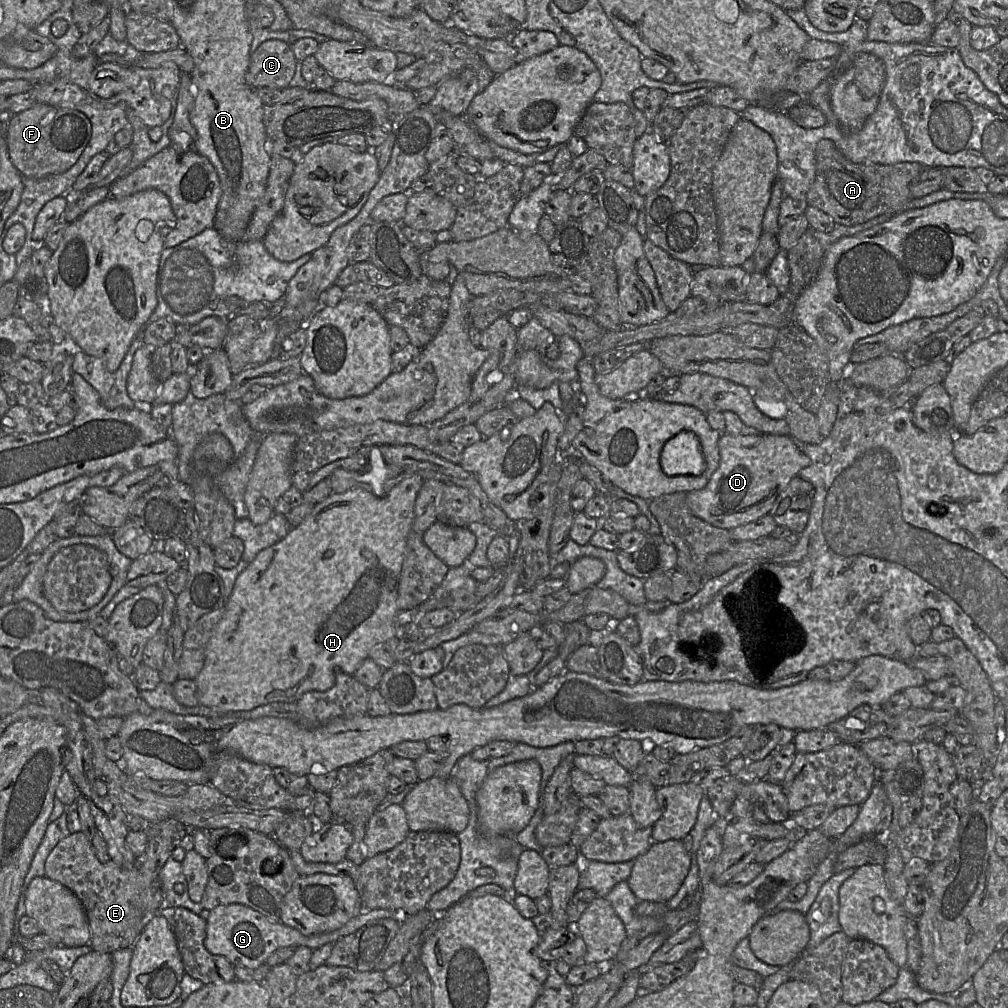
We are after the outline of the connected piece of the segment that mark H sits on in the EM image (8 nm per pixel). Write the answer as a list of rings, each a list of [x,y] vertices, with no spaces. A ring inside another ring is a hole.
[[[412,473],[393,486],[383,497],[371,491],[357,488],[341,494],[331,493],[326,499],[314,505],[304,521],[278,543],[260,551],[255,559],[236,578],[232,593],[224,605],[222,618],[215,626],[205,650],[204,665],[193,680],[197,688],[199,705],[218,713],[250,711],[273,702],[297,702],[308,691],[324,692],[335,684],[334,668],[339,667],[347,675],[353,675],[360,664],[368,658],[373,647],[400,634],[400,612],[397,606],[397,591],[407,537],[411,531],[417,494],[424,483],[418,473]]]

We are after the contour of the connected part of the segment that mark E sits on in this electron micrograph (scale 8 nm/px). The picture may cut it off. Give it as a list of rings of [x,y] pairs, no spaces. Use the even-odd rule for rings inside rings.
[[[82,832],[69,834],[59,841],[53,848],[45,861],[45,876],[57,881],[69,888],[83,904],[90,927],[90,946],[99,952],[112,953],[123,948],[132,948],[145,925],[158,914],[158,911],[165,905],[165,897],[158,884],[150,887],[140,887],[138,885],[138,869],[126,869],[118,866],[112,860],[101,863],[96,855],[92,843],[88,836]]]

